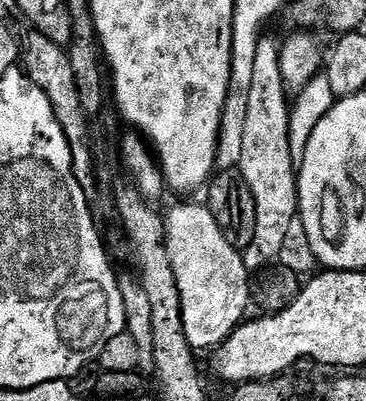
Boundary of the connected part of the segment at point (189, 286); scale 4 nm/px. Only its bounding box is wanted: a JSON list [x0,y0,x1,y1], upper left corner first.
[165,204,251,351]

